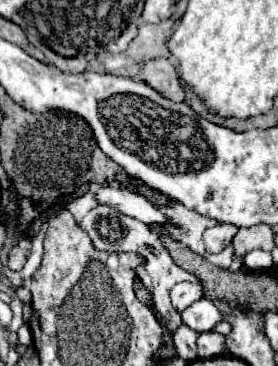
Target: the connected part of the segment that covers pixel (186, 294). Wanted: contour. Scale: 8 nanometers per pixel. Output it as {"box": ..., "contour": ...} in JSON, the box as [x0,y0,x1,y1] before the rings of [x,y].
{"box":[170,283,204,311],"contour":[[[178,283],[178,285],[172,287],[170,297],[172,297],[172,307],[176,311],[184,311],[194,301],[204,297],[202,295],[202,285],[200,283]]]}

